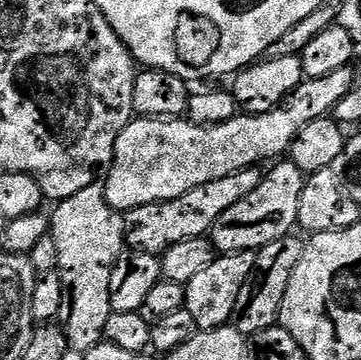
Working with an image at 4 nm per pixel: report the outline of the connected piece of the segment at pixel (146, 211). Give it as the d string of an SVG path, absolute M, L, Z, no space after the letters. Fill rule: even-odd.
M261 168L245 169L228 175L226 179L216 179L204 187L193 189L180 199L129 210L124 217L129 248L140 253L161 255L168 252L176 243L207 236L220 219L220 215L224 215L224 211L236 207L240 199L252 195L252 191L260 187L263 176Z

